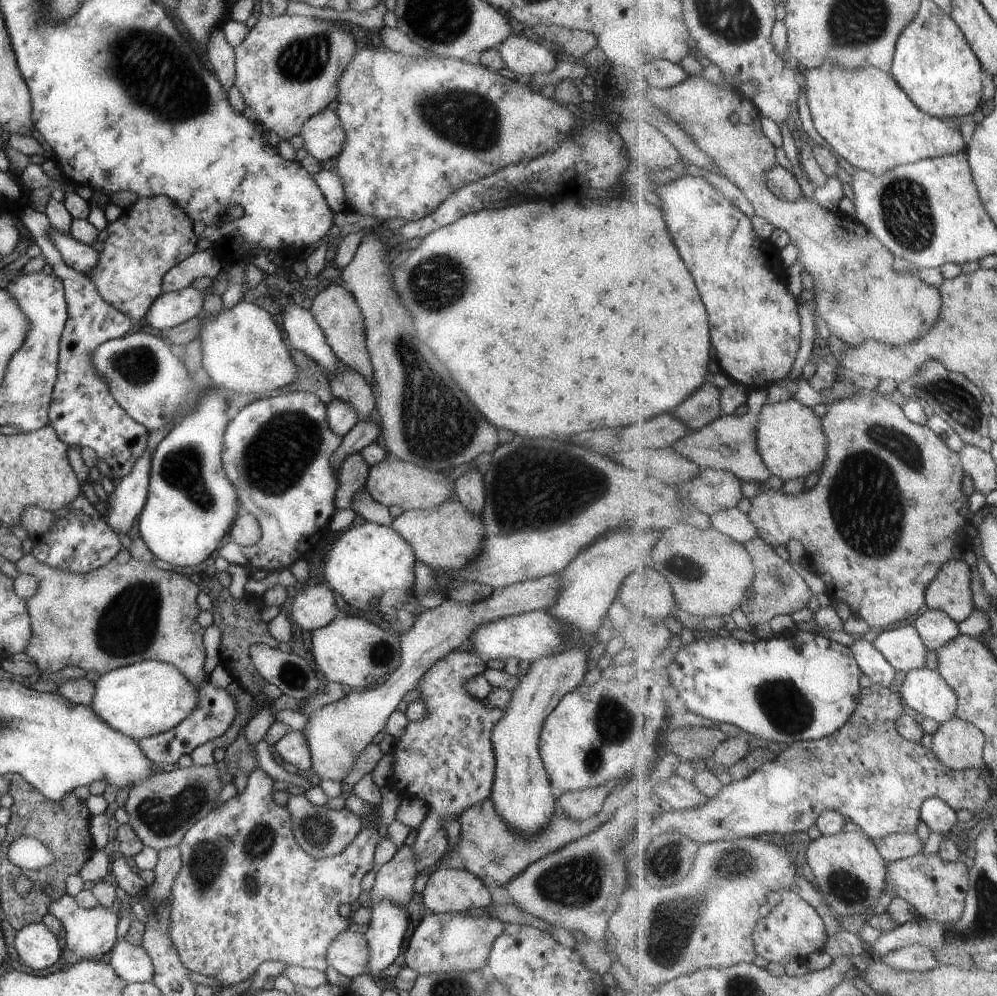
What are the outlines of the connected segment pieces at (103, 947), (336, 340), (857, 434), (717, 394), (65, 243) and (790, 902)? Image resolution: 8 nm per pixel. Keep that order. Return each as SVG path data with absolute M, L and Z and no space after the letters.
M63 893L61 897L57 900L54 900L48 907L47 913L51 913L59 922L62 922L63 931L64 931L64 942L62 947L62 953L60 954L61 960L63 960L64 967L71 966L77 961L83 959L93 958L93 956L100 956L109 951L109 948L112 947L116 942L116 926L118 921L118 910L123 906L129 906L131 901L134 901L135 898L131 900L131 897L128 896L128 900L125 903L119 903L116 898L113 901L113 905L110 909L103 908L101 906L92 907L91 909L82 909L80 906L77 906L75 897Z
M332 282L311 300L311 306L308 311L317 321L327 344L336 354L339 362L358 372L368 384L372 385L373 371L365 344L364 320L354 296L348 290L341 286L336 286Z
M871 393L863 396L849 396L836 400L827 407L827 413L822 419L822 426L828 436L828 458L824 462L823 470L819 475L816 485L809 490L803 490L798 495L788 495L779 488L761 490L760 495L751 501L749 516L757 527L759 537L770 542L775 548L779 544L786 545L791 538L799 540L805 551L814 561L816 574L822 577L827 590L837 599L843 598L852 608L855 617L860 617L869 626L879 626L887 629L895 622L909 620L915 614L919 614L926 604L926 590L936 580L943 566L953 559L962 559L963 548L961 540L964 533L971 533L969 525L969 497L964 491L964 468L960 463L960 454L950 450L949 446L934 434L927 425L918 425L907 418L901 405L888 400L883 394Z
M707 382L687 401L682 402L673 414L689 426L692 432L704 429L724 415L721 395L721 388Z
M50 226L48 230L50 241L58 250L57 256L61 256L63 262L80 273L88 273L96 264L98 254L89 245L81 244L73 240L69 234L60 233Z
M795 890L785 891L779 906L772 907L771 912L763 917L756 926L753 940L756 951L765 960L787 966L797 958L807 958L815 951L823 951L827 944L827 927L821 915Z

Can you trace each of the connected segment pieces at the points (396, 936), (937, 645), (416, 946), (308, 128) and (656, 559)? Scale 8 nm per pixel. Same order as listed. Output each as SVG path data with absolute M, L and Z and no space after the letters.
M380 900L369 908L370 919L363 935L370 952L367 974L374 979L397 958L408 920L406 907L399 903Z
M928 609L914 626L928 650L938 651L960 634L958 623L943 611Z
M467 912L427 914L410 934L403 952L405 964L418 975L451 971L486 972L489 951L503 927L504 923L487 914L480 916L469 916Z
M327 109L309 117L299 136L303 140L302 148L318 161L336 157L345 142L344 130L336 112Z
M681 523L667 529L667 532L661 532L649 566L668 578L676 595L677 607L691 616L722 616L729 619L731 612L741 608L745 593L756 578L756 566L744 544L713 527L709 530L699 530L696 526Z

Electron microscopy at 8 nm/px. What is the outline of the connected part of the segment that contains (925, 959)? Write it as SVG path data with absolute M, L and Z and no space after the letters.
M907 945L887 953L883 961L897 970L926 973L941 966L935 953L925 945Z

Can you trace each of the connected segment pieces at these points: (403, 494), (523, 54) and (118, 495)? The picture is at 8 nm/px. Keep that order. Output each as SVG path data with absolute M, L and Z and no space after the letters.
M387 454L383 460L368 467L365 488L371 498L386 506L393 504L402 510L426 509L453 496L453 481L445 471L430 471L429 469L411 464Z
M509 35L496 46L505 67L517 74L541 74L554 69L561 55L556 46L541 46L521 36Z
M144 450L133 463L129 474L115 481L113 490L107 495L107 507L103 518L117 536L130 532L135 518L139 516L145 504L150 458L149 450Z

